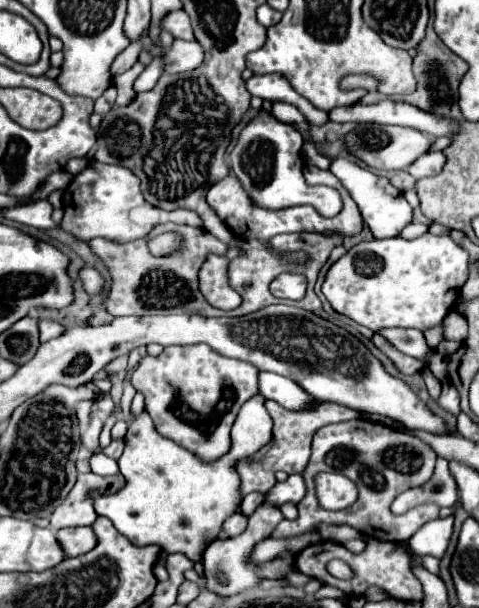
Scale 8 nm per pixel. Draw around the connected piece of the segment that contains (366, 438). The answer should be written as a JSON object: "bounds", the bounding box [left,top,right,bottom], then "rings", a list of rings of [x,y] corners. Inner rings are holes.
{"bounds":[271,419,439,541],"rings":[[[355,419],[347,423],[333,423],[321,427],[313,435],[313,445],[311,445],[311,459],[305,471],[301,473],[305,477],[307,485],[307,495],[297,503],[299,517],[289,521],[283,519],[277,529],[273,529],[271,537],[273,539],[289,539],[289,537],[299,537],[305,533],[315,533],[319,523],[329,523],[329,525],[351,525],[357,531],[361,531],[365,537],[375,537],[383,541],[409,541],[409,537],[427,521],[437,519],[439,507],[437,505],[421,505],[405,515],[395,515],[391,511],[391,503],[395,497],[411,487],[423,485],[431,475],[435,467],[437,453],[419,441],[413,435],[401,433],[399,429],[393,429],[389,425],[381,423],[371,423],[367,419]],[[319,471],[331,471],[331,473],[341,473],[349,477],[357,489],[359,489],[359,499],[341,511],[325,511],[315,497],[315,485],[313,477]]]}

